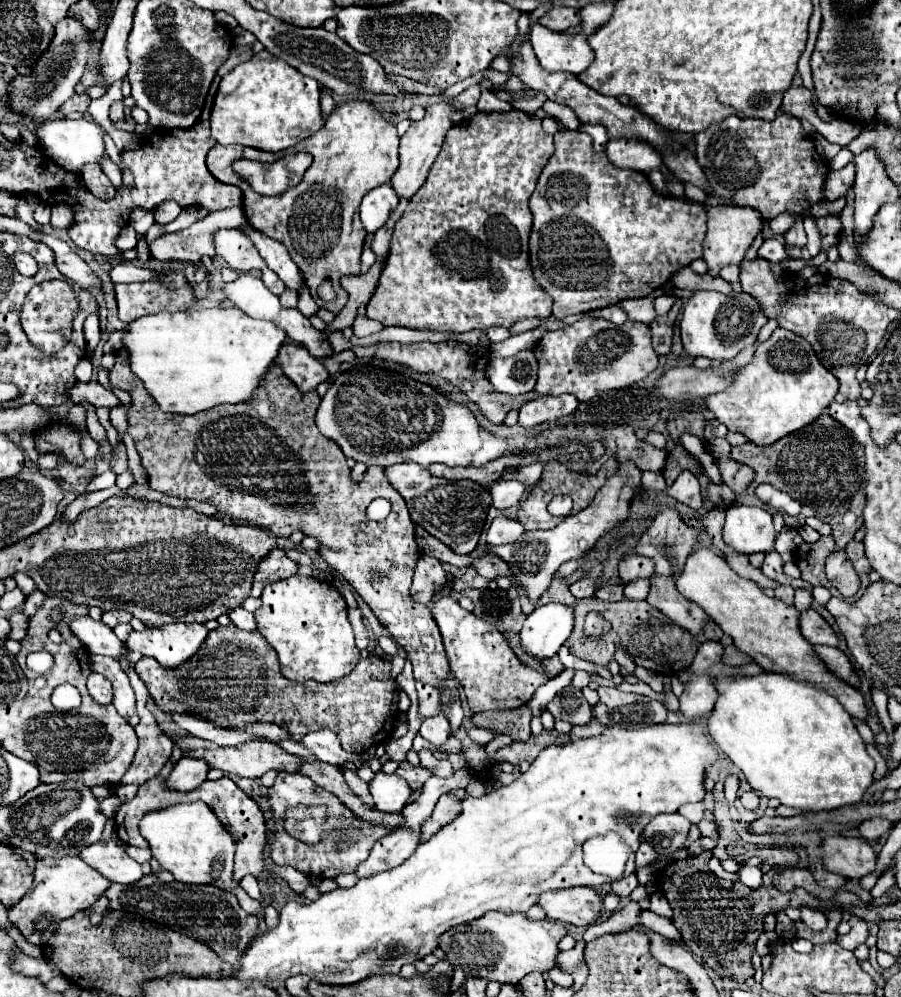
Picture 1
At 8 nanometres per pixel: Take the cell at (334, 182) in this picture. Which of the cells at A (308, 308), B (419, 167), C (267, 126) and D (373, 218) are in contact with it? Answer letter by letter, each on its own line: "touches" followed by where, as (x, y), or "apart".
A: touches (311, 295)
B: touches (398, 159)
C: touches (310, 136)
D: touches (369, 191)

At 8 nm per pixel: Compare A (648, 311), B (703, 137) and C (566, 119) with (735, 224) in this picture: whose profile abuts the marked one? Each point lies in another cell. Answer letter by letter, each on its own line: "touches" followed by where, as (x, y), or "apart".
A: apart
B: touches (740, 206)
C: apart

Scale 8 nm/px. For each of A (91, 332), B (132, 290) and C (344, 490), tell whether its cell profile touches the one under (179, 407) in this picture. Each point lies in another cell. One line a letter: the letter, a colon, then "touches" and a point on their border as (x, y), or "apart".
A: apart
B: touches (158, 312)
C: touches (170, 412)

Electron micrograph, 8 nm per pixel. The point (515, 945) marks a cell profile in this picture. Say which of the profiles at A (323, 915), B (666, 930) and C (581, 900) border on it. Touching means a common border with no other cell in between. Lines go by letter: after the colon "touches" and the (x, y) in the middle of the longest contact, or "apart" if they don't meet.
A: touches (478, 918)
B: apart
C: touches (556, 920)

